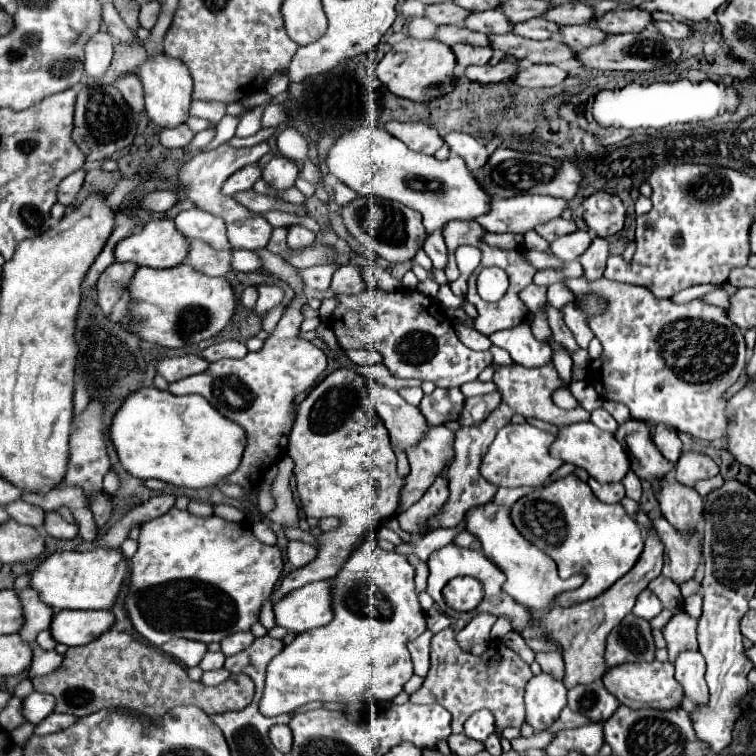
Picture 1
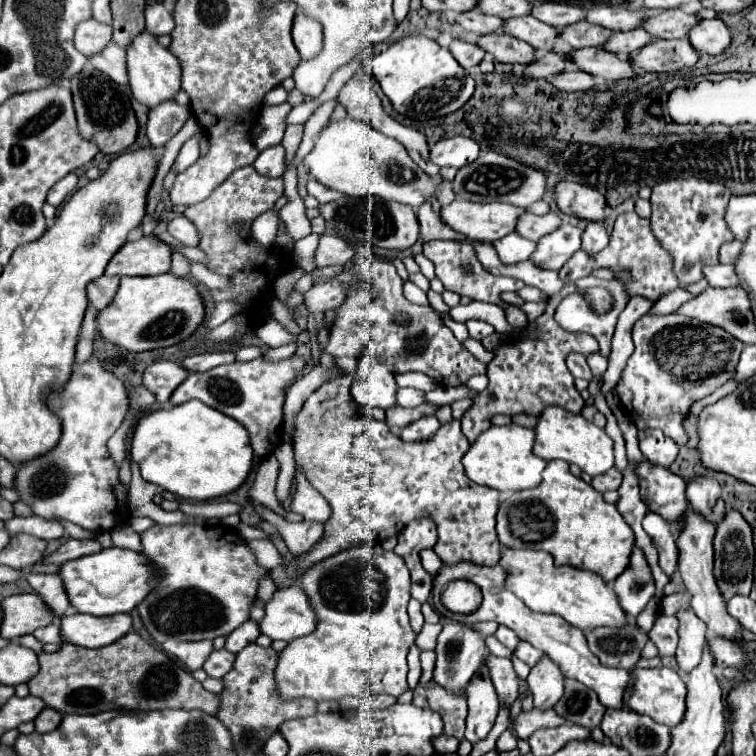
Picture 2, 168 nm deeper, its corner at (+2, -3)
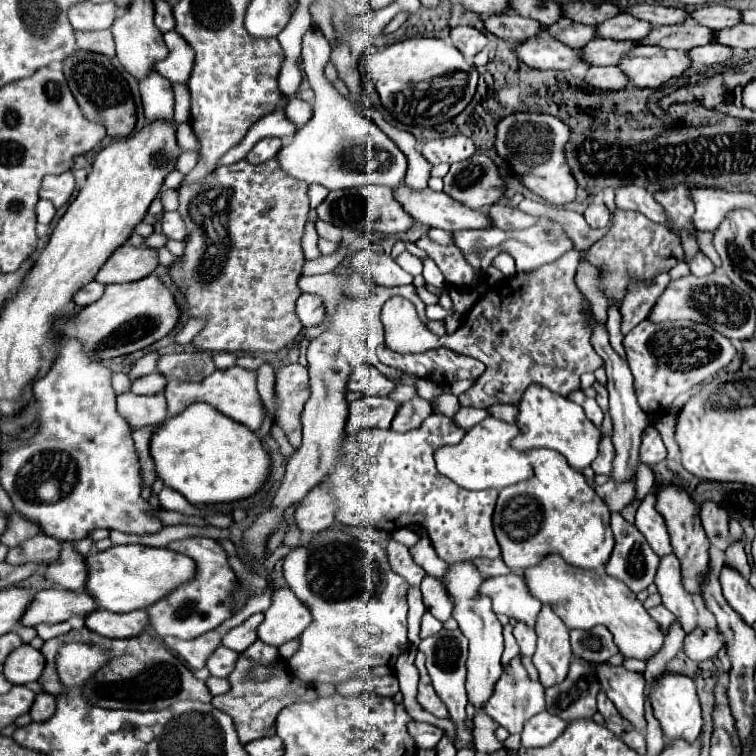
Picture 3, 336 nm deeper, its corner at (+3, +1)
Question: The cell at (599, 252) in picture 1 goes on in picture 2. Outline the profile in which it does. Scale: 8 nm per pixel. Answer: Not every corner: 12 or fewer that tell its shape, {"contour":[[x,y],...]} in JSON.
{"contour":[[589,221],[583,249],[601,251],[609,243],[603,221]]}

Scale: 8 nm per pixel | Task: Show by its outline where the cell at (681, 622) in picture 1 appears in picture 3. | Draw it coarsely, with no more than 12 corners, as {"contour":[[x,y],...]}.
{"contour":[[664,605],[650,609],[652,617],[662,633],[668,635],[674,623],[672,615]]}

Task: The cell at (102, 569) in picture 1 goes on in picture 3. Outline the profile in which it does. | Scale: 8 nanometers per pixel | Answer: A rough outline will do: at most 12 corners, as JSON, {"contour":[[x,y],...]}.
{"contour":[[112,545],[88,555],[86,593],[114,613],[146,609],[192,579],[190,557]]}

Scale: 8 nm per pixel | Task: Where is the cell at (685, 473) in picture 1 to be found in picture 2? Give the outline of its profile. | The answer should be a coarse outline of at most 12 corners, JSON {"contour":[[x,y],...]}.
{"contour":[[711,477],[687,481],[687,499],[695,513],[711,519],[719,483]]}

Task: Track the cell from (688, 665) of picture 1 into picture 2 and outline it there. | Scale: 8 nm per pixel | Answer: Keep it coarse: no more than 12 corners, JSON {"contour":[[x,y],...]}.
{"contour":[[679,609],[679,669],[691,673],[705,647],[705,625]]}

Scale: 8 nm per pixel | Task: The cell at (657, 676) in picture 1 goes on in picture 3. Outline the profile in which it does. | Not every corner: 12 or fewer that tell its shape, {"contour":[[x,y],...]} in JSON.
{"contour":[[664,671],[648,701],[670,741],[702,729],[690,677]]}

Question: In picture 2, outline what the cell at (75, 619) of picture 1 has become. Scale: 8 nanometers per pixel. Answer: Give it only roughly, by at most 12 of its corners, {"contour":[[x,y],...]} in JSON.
{"contour":[[127,613],[63,617],[61,635],[83,647],[111,645],[131,631]]}

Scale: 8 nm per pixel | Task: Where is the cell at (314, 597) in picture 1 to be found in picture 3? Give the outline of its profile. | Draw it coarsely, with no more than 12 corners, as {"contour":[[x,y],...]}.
{"contour":[[274,589],[258,637],[274,647],[312,623],[288,589]]}

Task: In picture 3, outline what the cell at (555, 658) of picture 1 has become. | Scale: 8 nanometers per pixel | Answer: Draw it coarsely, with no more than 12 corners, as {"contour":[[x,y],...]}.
{"contour":[[524,623],[514,625],[514,637],[524,657],[536,649],[536,633]]}

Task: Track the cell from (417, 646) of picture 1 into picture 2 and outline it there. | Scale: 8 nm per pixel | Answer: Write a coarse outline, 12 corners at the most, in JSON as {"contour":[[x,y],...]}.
{"contour":[[425,623],[417,635],[417,645],[423,651],[437,643],[441,623]]}

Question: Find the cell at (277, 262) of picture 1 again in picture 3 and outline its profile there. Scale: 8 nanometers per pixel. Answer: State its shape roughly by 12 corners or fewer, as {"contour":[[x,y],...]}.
{"contour":[[178,211],[164,213],[162,231],[170,239],[184,241],[186,225]]}

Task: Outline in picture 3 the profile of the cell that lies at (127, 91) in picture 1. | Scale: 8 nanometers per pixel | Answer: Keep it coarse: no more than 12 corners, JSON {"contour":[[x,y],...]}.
{"contour":[[76,31],[78,47],[114,57],[112,31]]}

